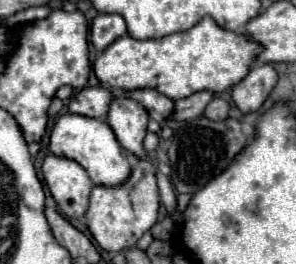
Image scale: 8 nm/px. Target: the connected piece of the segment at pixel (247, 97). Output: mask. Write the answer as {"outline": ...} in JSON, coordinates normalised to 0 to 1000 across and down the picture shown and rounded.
{"outline":[[[865,246],[804,322],[791,322],[784,383],[818,428],[865,428],[932,314],[939,284],[919,246]]]}

